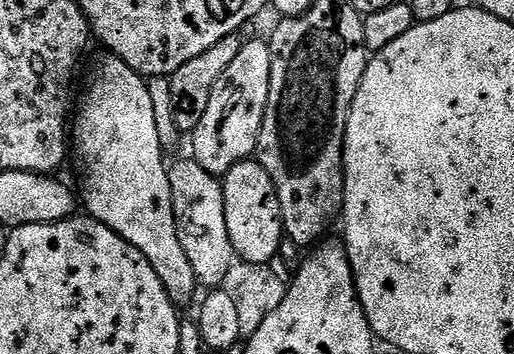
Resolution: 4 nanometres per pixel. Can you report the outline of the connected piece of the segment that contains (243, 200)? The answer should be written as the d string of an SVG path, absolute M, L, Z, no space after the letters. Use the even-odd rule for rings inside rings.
M256 159L241 161L225 173L222 193L227 232L234 254L247 263L268 264L271 258L278 256L283 240L281 208L271 175L267 175Z

